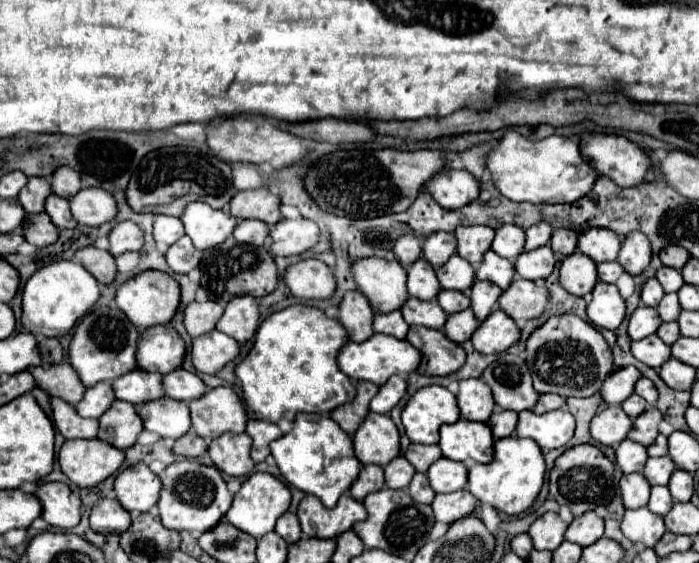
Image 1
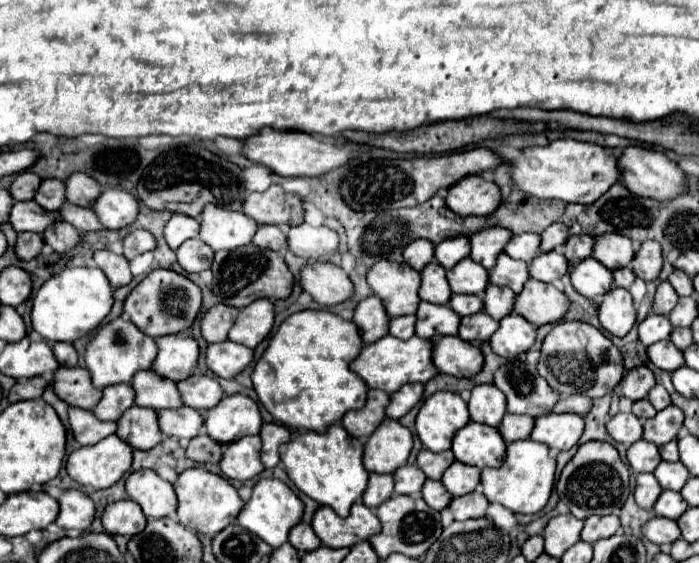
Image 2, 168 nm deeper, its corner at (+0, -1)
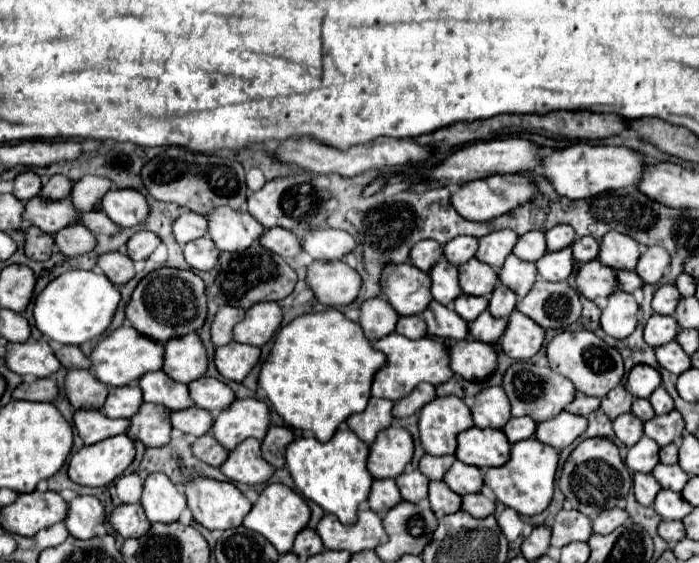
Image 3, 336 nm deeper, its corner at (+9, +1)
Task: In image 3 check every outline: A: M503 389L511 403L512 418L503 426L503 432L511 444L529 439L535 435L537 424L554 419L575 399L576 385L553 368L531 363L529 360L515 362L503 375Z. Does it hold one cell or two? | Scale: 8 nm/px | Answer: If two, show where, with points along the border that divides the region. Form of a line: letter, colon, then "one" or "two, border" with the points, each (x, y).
A: two, border (512, 417), (530, 416), (537, 423)

